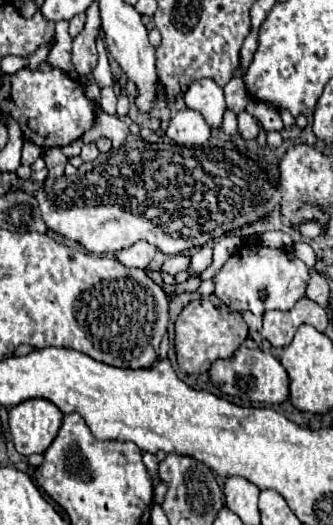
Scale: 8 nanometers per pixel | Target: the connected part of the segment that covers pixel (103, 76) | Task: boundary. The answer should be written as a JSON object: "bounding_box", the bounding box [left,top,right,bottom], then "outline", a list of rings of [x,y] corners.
{"bounding_box":[92,36,113,88],"outline":[[[97,36],[96,38],[96,47],[98,50],[99,58],[97,66],[93,70],[92,75],[94,76],[100,88],[112,86],[113,74],[108,62],[104,42],[100,36]]]}

